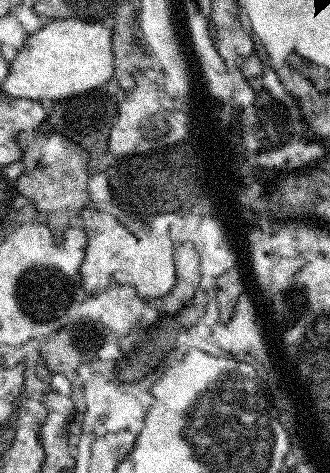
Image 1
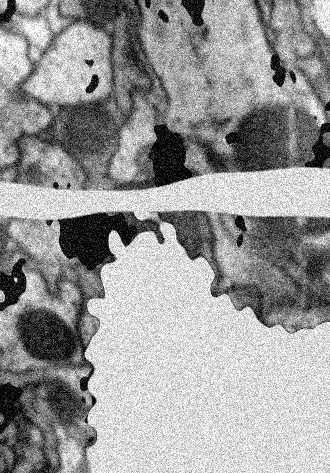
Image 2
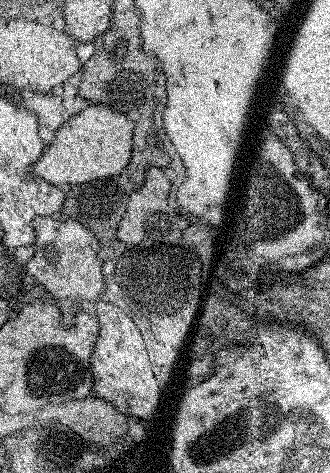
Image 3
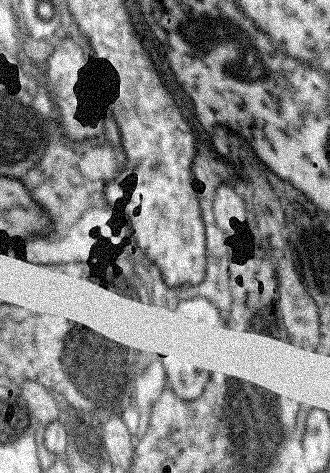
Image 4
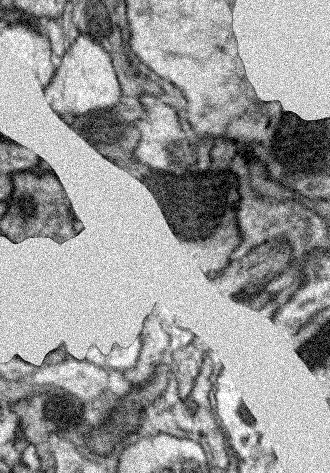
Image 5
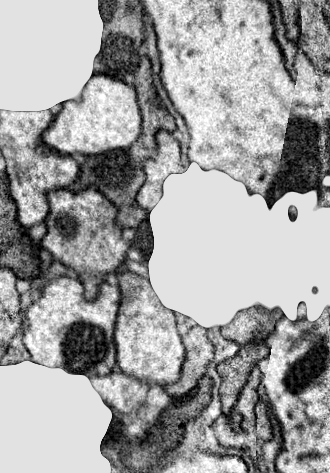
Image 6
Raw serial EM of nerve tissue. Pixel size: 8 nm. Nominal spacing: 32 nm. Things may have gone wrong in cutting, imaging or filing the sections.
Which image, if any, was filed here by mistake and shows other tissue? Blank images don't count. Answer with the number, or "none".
4

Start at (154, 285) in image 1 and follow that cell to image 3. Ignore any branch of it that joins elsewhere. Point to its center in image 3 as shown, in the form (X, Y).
(123, 354)

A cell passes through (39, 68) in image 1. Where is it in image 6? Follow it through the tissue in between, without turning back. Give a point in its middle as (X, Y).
(103, 116)

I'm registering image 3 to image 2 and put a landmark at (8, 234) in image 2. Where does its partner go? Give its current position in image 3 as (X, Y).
(27, 270)

